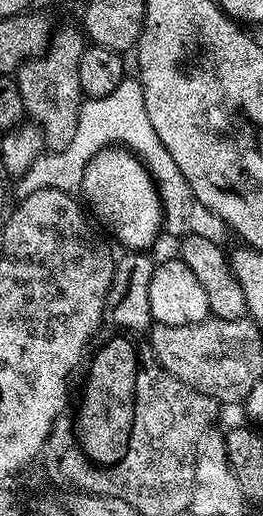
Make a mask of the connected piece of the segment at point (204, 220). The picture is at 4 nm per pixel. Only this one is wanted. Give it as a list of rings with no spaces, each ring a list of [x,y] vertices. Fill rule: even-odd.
[[[124,76],[121,84],[109,92],[109,96],[88,98],[80,105],[77,133],[65,148],[44,152],[40,158],[33,160],[33,168],[25,172],[18,179],[19,194],[27,195],[37,192],[41,188],[57,188],[68,192],[75,192],[82,187],[83,169],[97,152],[106,150],[109,146],[122,146],[131,151],[143,161],[155,187],[159,189],[159,198],[163,202],[163,225],[166,233],[171,233],[175,240],[182,240],[189,236],[205,236],[205,240],[226,243],[229,228],[197,196],[193,196],[193,188],[181,176],[181,168],[177,168],[169,148],[161,144],[161,136],[153,129],[149,120],[149,112],[145,112],[145,92],[143,86],[135,76]]]

